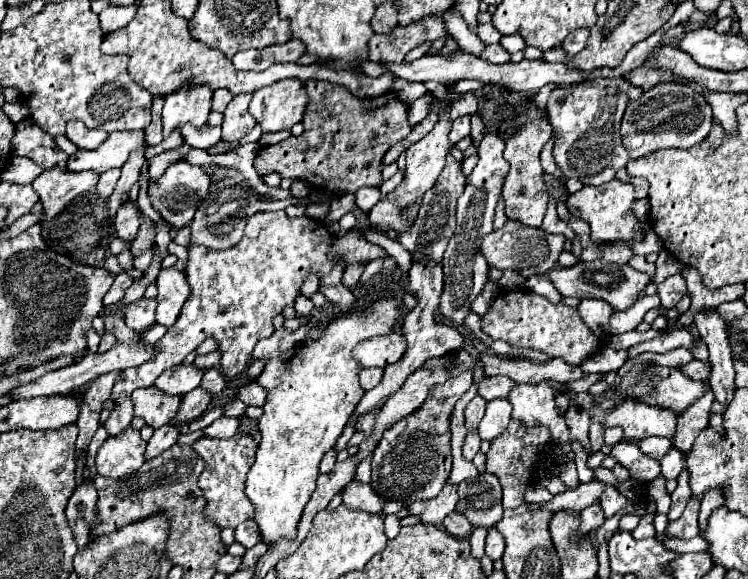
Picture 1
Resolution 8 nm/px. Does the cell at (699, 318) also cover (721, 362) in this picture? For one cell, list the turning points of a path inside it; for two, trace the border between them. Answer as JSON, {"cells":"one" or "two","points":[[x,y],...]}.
{"cells":"one","points":[[712,329]]}

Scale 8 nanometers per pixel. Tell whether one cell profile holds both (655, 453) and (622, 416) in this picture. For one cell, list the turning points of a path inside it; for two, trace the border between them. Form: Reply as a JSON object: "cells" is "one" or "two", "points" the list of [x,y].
{"cells":"two","points":[[637,442],[643,441],[648,437],[655,436],[667,437],[668,439],[672,440]]}

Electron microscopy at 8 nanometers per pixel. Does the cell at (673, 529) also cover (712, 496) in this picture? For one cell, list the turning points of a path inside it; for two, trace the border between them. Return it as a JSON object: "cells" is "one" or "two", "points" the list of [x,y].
{"cells":"two","points":[[701,498],[701,507],[698,519],[699,528],[701,528],[701,530]]}

